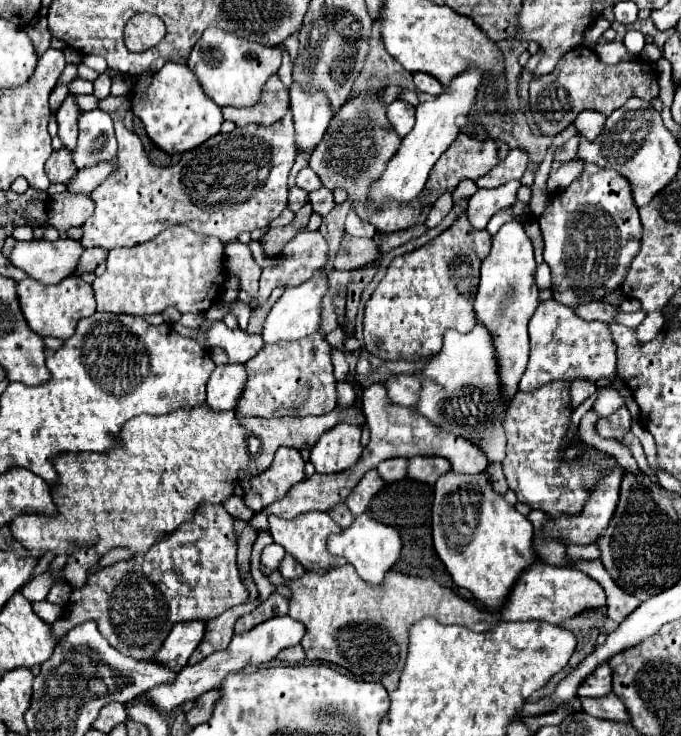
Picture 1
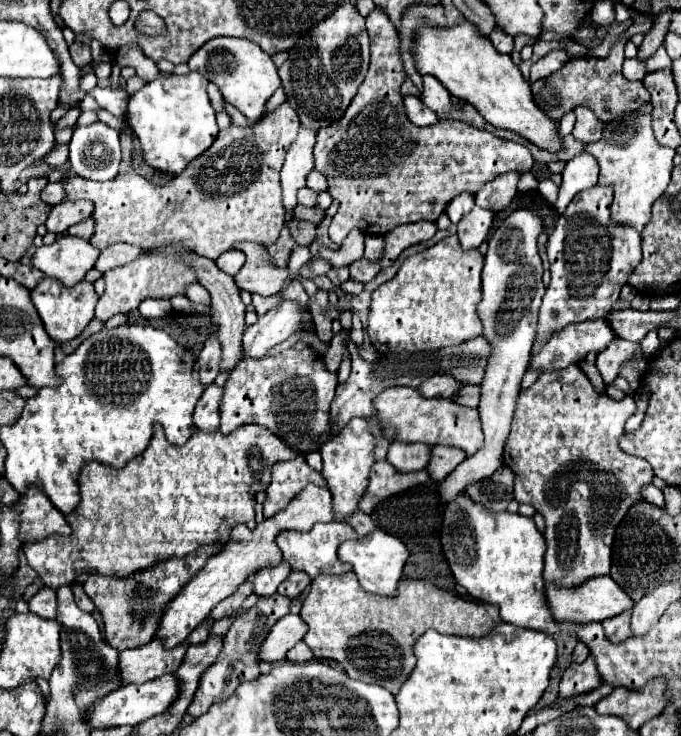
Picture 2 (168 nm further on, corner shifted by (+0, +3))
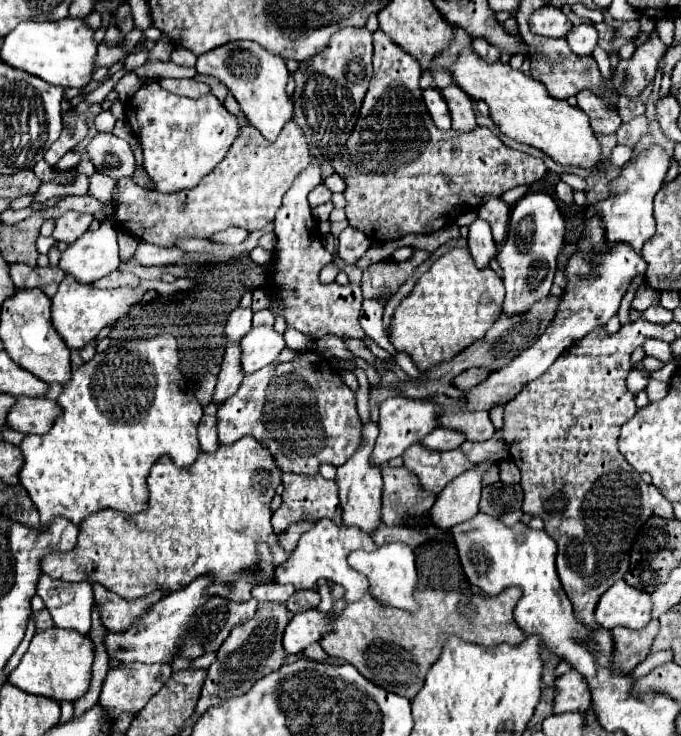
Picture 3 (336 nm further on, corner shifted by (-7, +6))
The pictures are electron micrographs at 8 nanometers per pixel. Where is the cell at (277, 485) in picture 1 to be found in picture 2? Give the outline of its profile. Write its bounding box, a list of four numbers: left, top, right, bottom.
[264,456,326,518]

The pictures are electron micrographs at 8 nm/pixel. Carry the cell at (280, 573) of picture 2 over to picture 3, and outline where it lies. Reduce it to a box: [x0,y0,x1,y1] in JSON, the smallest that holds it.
[251,583,295,603]

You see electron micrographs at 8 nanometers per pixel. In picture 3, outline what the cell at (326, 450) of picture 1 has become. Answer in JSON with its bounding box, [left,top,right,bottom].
[335,421,381,533]

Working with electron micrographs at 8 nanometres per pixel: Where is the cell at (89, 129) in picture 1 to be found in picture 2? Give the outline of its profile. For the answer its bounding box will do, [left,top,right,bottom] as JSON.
[70,122,120,180]

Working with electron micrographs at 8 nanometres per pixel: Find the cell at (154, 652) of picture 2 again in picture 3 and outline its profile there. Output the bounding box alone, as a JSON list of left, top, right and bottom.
[99,663,173,715]

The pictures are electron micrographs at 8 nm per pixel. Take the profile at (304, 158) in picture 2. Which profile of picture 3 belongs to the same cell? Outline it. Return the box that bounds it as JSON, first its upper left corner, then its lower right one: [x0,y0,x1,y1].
[267,157,365,339]

